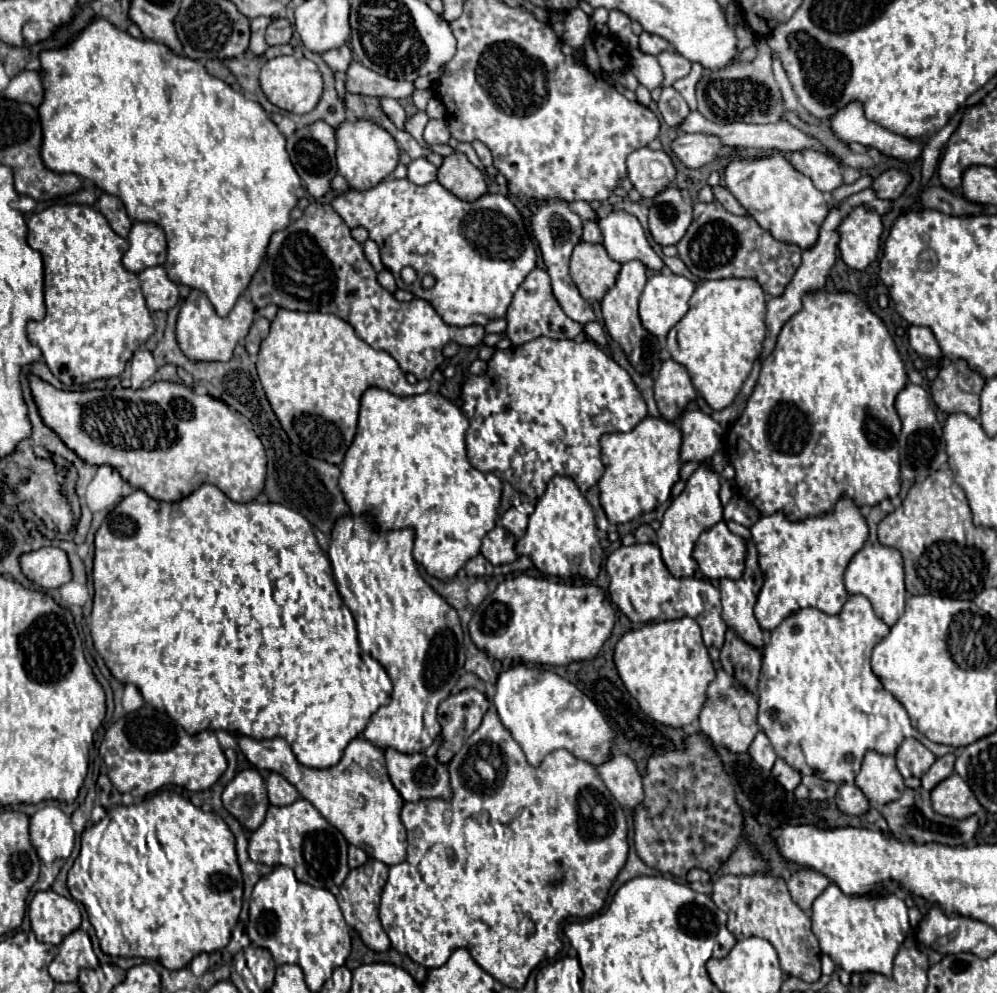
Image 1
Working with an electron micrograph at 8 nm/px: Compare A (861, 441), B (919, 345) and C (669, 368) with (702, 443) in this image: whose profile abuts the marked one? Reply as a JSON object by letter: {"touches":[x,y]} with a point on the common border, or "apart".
{"A":{"touches":[725,438]},"B":"apart","C":{"touches":[681,414]}}

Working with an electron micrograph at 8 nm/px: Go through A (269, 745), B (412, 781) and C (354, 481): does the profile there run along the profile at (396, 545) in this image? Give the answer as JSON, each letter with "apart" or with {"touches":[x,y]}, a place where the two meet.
{"A":{"touches":[372,742]},"B":{"touches":[401,751]},"C":{"touches":[391,529]}}

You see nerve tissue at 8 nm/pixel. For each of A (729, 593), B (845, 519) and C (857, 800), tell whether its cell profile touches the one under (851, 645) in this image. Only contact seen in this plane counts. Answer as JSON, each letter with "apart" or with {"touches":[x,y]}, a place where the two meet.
{"A":{"touches":[764,641]},"B":{"touches":[812,607]},"C":{"touches":[845,782]}}

